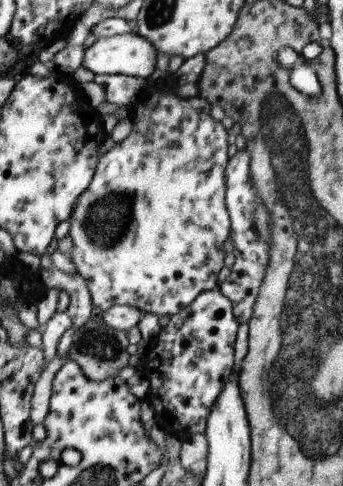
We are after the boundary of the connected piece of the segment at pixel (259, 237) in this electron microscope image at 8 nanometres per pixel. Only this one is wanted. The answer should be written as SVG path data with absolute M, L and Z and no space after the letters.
M236 152L224 171L224 200L229 218L229 237L232 239L234 263L229 268L229 275L220 281L217 288L231 304L232 314L238 324L247 324L250 320L253 304L264 278L270 246L270 216L256 196L252 182L248 178L248 152Z

